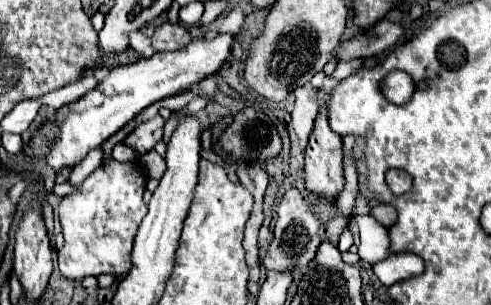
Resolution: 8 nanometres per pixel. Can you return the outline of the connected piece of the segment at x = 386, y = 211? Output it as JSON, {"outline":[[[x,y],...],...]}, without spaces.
{"outline":[[[377,205],[375,209],[371,209],[371,217],[377,219],[383,227],[387,227],[397,219],[397,213],[393,213],[391,205]]]}

